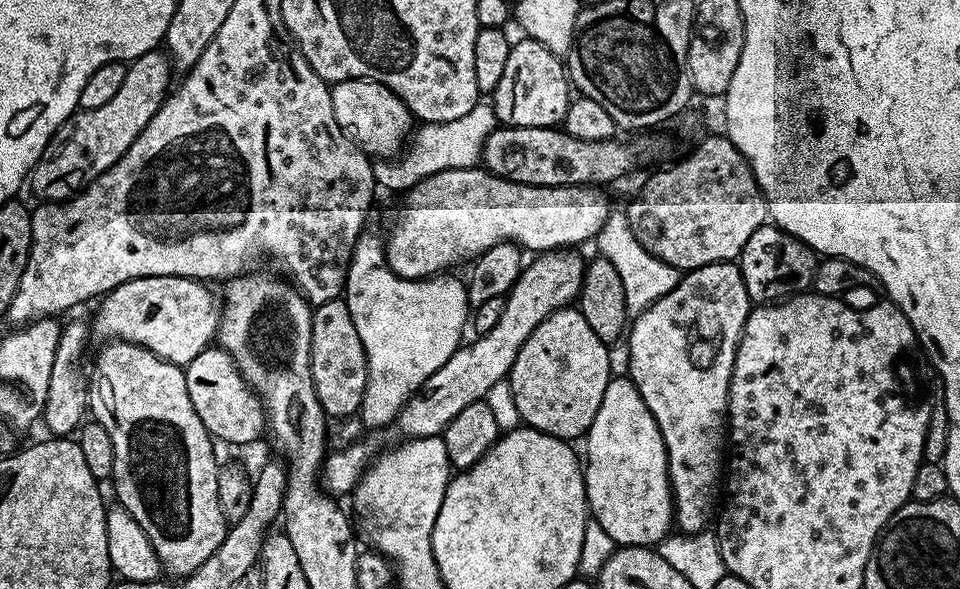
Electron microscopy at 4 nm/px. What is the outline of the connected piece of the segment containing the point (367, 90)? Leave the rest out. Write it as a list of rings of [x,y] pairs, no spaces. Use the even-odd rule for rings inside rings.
[[[341,80],[331,85],[338,126],[372,158],[392,158],[405,147],[414,117],[404,102],[377,80]],[[405,135],[405,136],[404,136]]]

